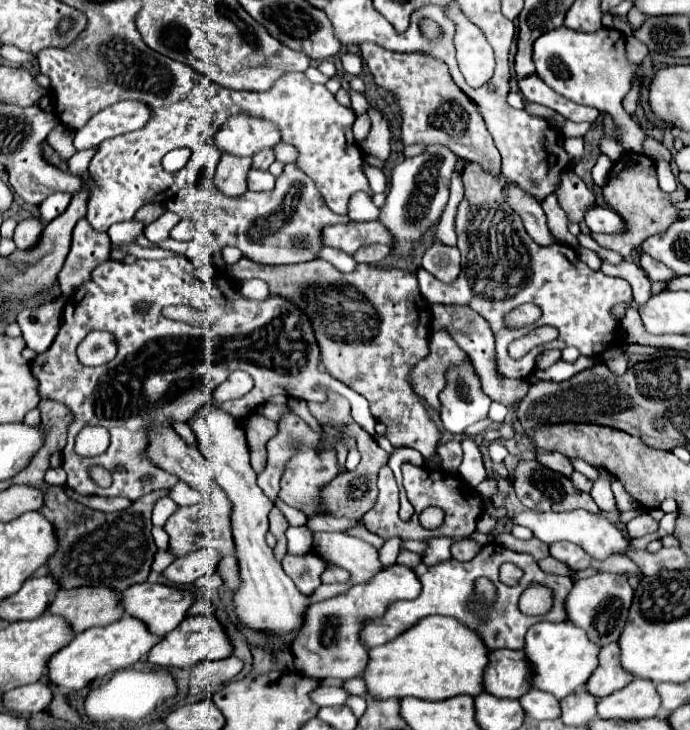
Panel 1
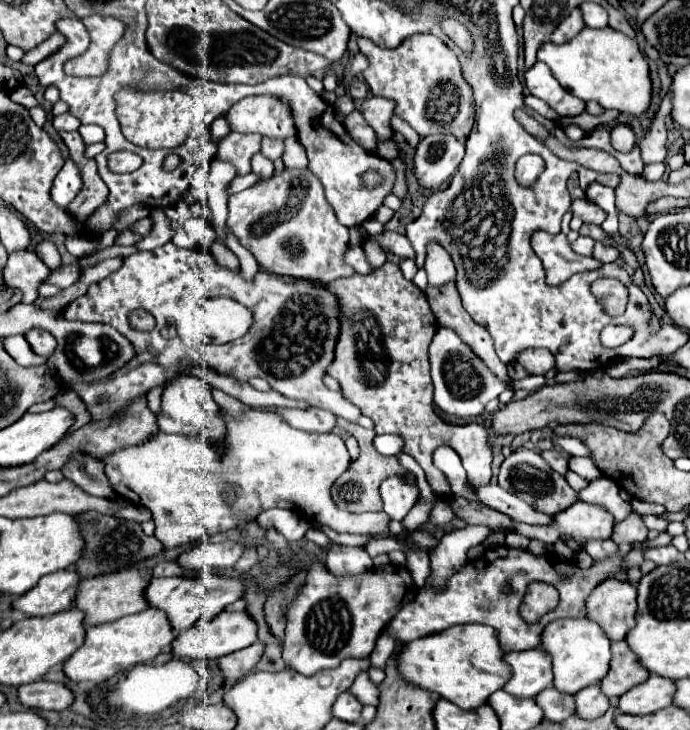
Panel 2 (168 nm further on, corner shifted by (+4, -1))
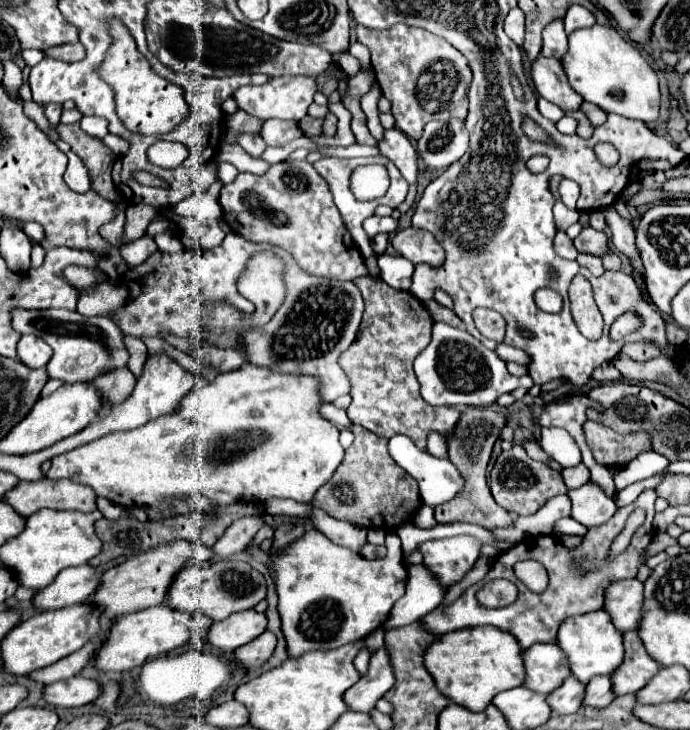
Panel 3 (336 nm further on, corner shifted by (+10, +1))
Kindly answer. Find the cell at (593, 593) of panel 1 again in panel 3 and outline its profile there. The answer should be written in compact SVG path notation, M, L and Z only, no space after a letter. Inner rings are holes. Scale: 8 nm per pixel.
M617 580L613 582L607 590L605 590L605 606L603 610L609 614L613 626L625 634L629 630L637 628L637 622L641 618L639 610L641 610L641 602L643 602L643 584L639 580Z

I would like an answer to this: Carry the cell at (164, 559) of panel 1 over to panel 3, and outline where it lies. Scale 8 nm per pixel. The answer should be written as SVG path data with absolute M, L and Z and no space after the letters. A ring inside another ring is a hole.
M253 364L219 374L211 384L193 388L181 402L177 414L157 418L129 432L111 432L53 458L53 478L69 478L91 486L97 496L131 508L149 506L162 510L165 498L205 496L215 504L267 502L269 498L293 498L313 502L315 492L343 462L345 450L339 444L337 428L319 414L317 378L273 374Z

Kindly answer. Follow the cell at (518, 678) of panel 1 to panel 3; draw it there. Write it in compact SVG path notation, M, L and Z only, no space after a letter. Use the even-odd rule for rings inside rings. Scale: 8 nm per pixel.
M537 644L521 652L525 664L525 680L523 686L539 692L549 694L555 690L567 676L569 666L565 666L565 654L557 644Z

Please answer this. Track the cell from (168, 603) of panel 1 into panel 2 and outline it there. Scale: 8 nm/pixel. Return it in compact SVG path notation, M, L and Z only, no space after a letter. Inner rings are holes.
M201 572L195 578L185 578L185 576L153 578L145 590L145 598L147 598L149 606L167 612L169 622L175 628L175 632L181 632L181 630L191 628L203 616L205 616L205 620L213 620L219 612L225 610L225 606L241 600L245 596L245 592L247 592L247 582L243 578Z

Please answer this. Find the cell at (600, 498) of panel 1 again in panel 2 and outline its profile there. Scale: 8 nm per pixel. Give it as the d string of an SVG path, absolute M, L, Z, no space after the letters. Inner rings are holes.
M569 456L567 458L569 462L569 468L573 472L577 472L579 476L587 478L587 480L595 480L599 476L599 468L593 464L591 458L579 458L579 456Z

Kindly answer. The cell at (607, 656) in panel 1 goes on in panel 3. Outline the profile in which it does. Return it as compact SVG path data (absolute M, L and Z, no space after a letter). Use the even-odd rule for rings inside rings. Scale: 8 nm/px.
M629 632L623 636L625 656L621 666L611 674L611 684L615 694L635 694L657 674L661 666L645 654L645 648L641 646L641 640L635 632Z

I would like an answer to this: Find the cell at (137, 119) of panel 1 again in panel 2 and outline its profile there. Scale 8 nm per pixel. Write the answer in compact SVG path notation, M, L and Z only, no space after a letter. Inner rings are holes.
M89 124L89 126L79 126L79 134L83 136L85 144L95 144L95 142L103 142L105 140L105 132L101 126Z

